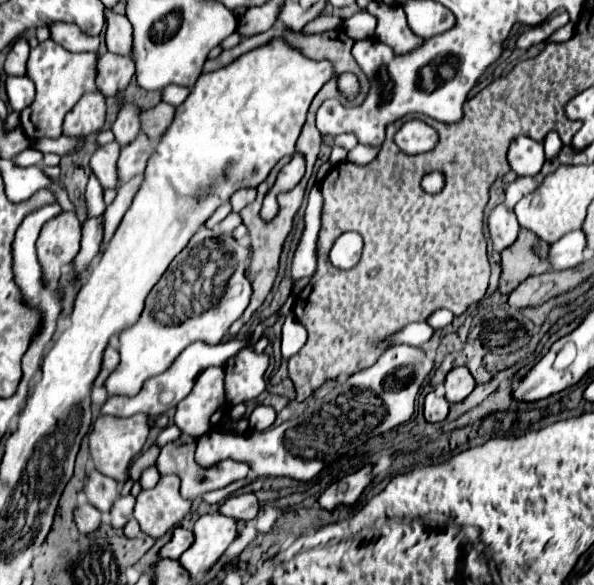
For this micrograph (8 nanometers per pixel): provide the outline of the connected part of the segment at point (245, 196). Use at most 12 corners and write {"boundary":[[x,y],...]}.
{"boundary":[[241,188],[230,198],[232,211],[239,213],[252,203],[256,188]]}

